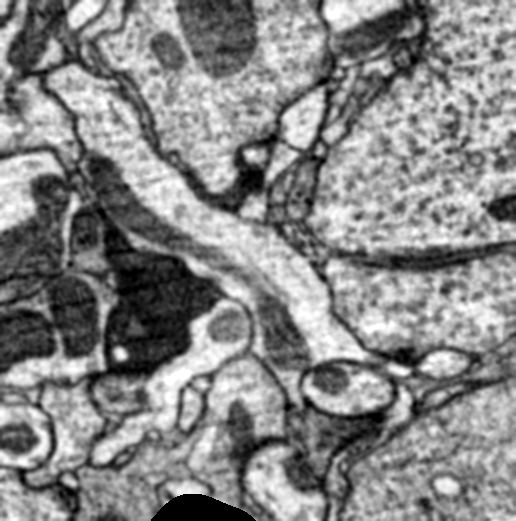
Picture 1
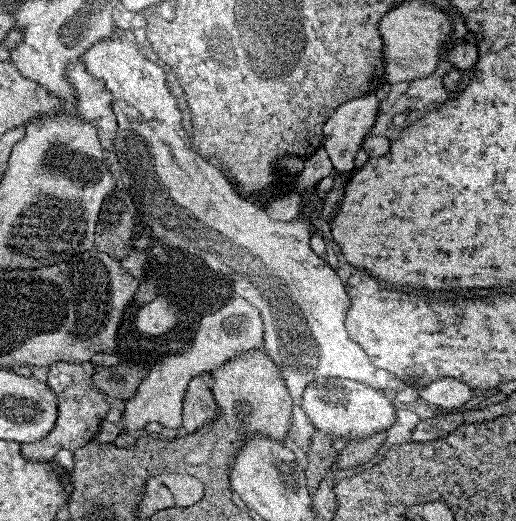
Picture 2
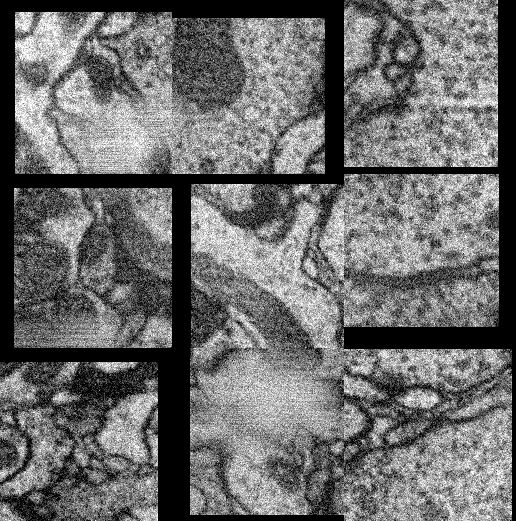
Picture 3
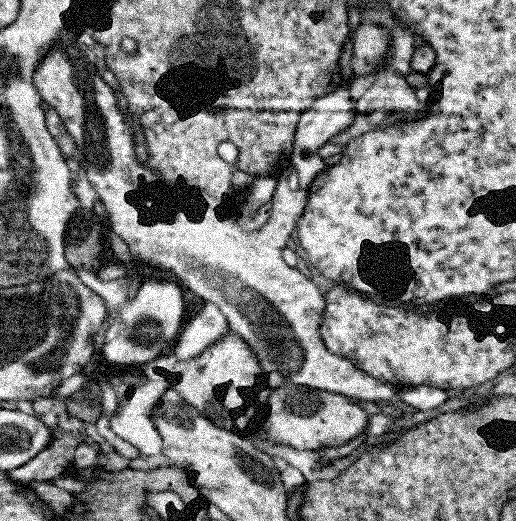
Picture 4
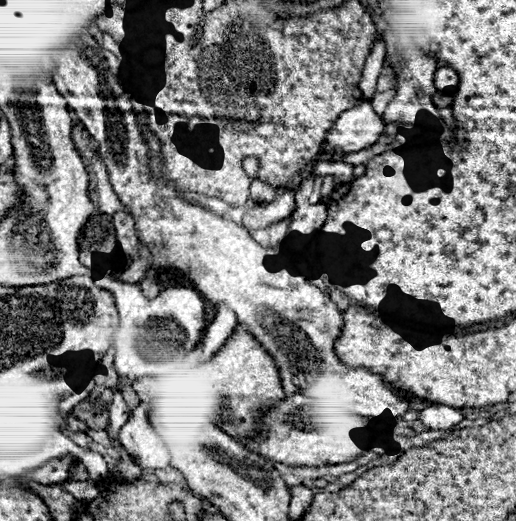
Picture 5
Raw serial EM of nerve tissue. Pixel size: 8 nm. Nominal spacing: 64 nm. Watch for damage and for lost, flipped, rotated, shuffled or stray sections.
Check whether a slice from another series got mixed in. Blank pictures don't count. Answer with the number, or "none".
none

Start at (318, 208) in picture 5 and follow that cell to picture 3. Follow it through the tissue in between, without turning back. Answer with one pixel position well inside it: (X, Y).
(297, 323)

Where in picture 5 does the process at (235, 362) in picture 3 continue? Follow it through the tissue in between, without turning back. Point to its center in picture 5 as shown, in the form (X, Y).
(231, 390)

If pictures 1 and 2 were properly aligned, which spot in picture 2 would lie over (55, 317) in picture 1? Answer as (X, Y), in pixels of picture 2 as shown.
(73, 296)

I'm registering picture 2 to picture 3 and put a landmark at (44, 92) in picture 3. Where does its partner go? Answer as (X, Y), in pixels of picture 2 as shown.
(68, 55)

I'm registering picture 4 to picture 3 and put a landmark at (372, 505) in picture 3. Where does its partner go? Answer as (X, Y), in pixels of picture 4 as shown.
(376, 504)

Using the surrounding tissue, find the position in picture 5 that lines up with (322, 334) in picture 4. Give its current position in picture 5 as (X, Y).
(337, 350)

